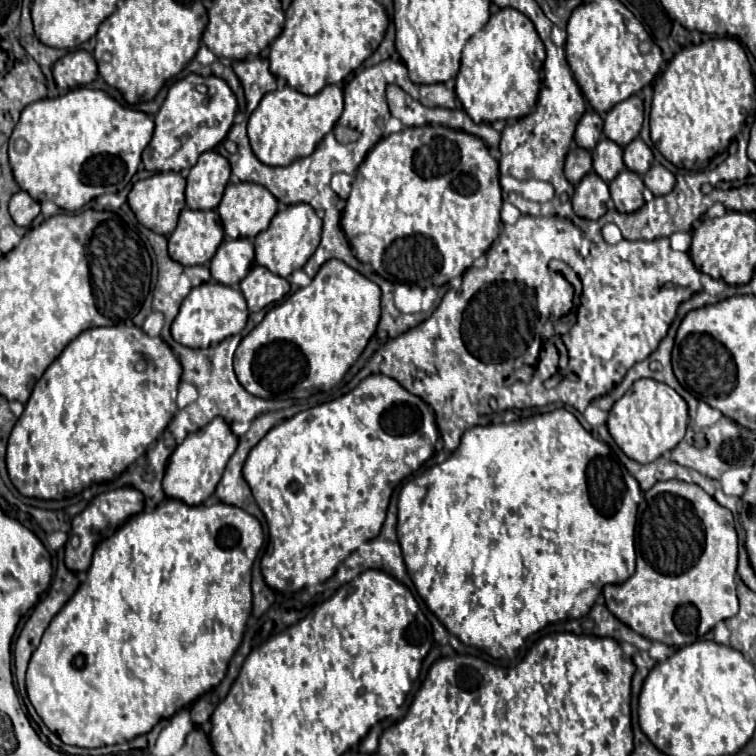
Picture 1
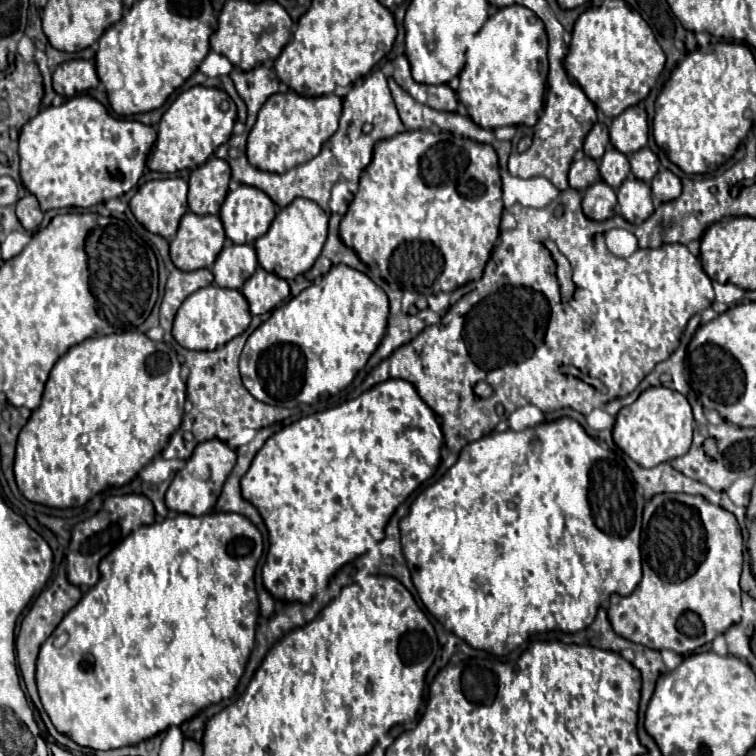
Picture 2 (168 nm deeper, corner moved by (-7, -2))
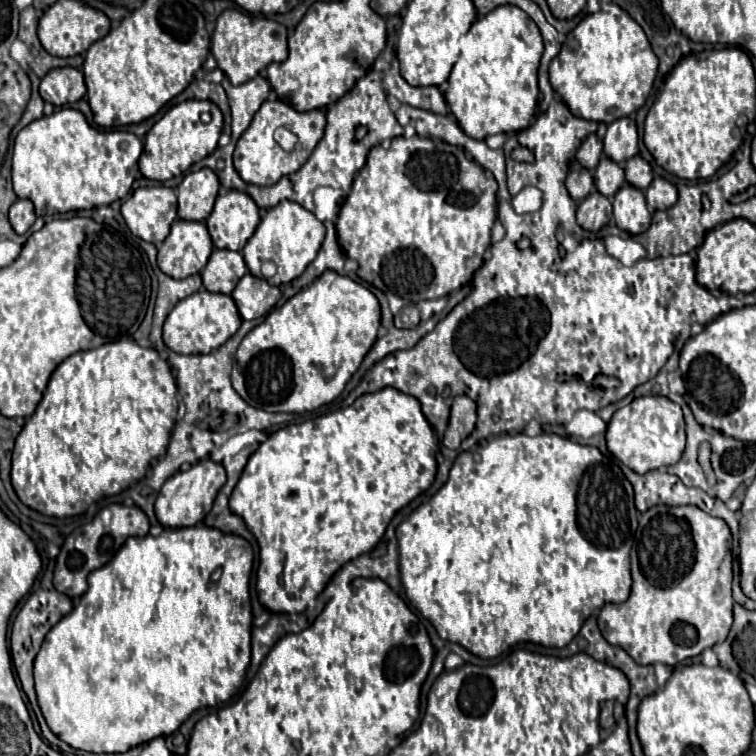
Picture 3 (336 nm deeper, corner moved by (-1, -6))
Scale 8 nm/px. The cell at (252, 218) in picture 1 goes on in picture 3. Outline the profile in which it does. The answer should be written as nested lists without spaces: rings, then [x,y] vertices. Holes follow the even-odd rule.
[[[228,190],[216,198],[216,206],[206,220],[216,248],[242,250],[260,224],[260,208],[240,190]]]

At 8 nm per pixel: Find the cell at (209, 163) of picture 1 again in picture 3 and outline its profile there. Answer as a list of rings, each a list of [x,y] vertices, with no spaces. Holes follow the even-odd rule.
[[[202,168],[198,172],[186,174],[186,178],[176,190],[178,192],[178,216],[182,220],[204,222],[214,208],[218,190],[220,190],[220,182],[214,170]]]

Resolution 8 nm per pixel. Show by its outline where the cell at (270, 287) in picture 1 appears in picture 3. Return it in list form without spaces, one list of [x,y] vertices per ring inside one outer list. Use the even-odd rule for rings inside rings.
[[[246,274],[232,292],[232,298],[244,320],[268,314],[280,300],[280,296],[282,292],[278,286],[272,286],[264,278],[256,278],[252,274]]]

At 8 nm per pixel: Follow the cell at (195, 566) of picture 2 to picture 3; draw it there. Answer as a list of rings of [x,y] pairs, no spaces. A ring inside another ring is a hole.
[[[206,524],[188,526],[188,528],[164,528],[160,536],[144,536],[144,538],[128,538],[118,554],[102,568],[90,572],[88,590],[80,598],[78,606],[66,614],[52,630],[46,634],[46,640],[34,660],[34,682],[38,704],[42,706],[42,714],[50,726],[50,730],[78,750],[88,752],[128,752],[138,744],[150,742],[158,736],[170,736],[176,732],[182,722],[198,708],[218,706],[228,702],[238,688],[242,686],[246,668],[251,660],[252,608],[250,608],[250,572],[252,572],[252,548],[244,538],[236,534],[222,534],[222,530],[214,530]],[[220,570],[222,576],[218,582],[212,582],[212,574]]]

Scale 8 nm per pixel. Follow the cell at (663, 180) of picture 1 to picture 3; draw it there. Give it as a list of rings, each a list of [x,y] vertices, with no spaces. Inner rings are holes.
[[[656,176],[654,182],[646,190],[646,202],[650,206],[650,212],[654,212],[654,210],[666,210],[676,200],[678,200],[676,188],[668,180],[664,180],[660,176]]]

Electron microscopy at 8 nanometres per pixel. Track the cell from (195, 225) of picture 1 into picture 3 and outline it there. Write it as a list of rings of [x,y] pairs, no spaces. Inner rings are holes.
[[[176,220],[158,250],[158,266],[172,278],[188,278],[206,266],[212,248],[214,244],[204,222]]]

